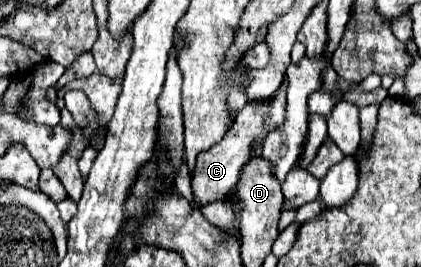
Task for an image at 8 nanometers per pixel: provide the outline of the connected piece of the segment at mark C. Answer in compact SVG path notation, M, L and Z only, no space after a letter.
M284 76L282 86L278 88L278 92L272 98L266 98L264 102L248 102L238 112L230 134L226 134L226 138L222 138L222 142L214 144L212 150L198 154L196 168L192 174L192 192L194 192L194 198L198 204L216 202L216 200L226 198L238 182L238 172L240 172L242 164L246 164L252 158L254 146L260 140L264 140L272 130L282 126L284 114L286 114L286 86L288 86L288 78Z

